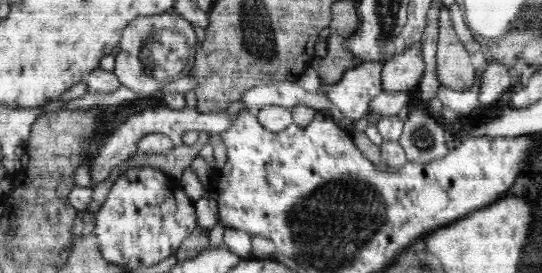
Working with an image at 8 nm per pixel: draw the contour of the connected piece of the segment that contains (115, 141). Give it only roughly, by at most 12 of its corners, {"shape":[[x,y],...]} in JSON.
{"shape":[[162,107],[129,116],[90,169],[91,183],[137,153],[138,140],[161,132],[181,144],[185,131],[219,134],[234,122],[225,111]]}

